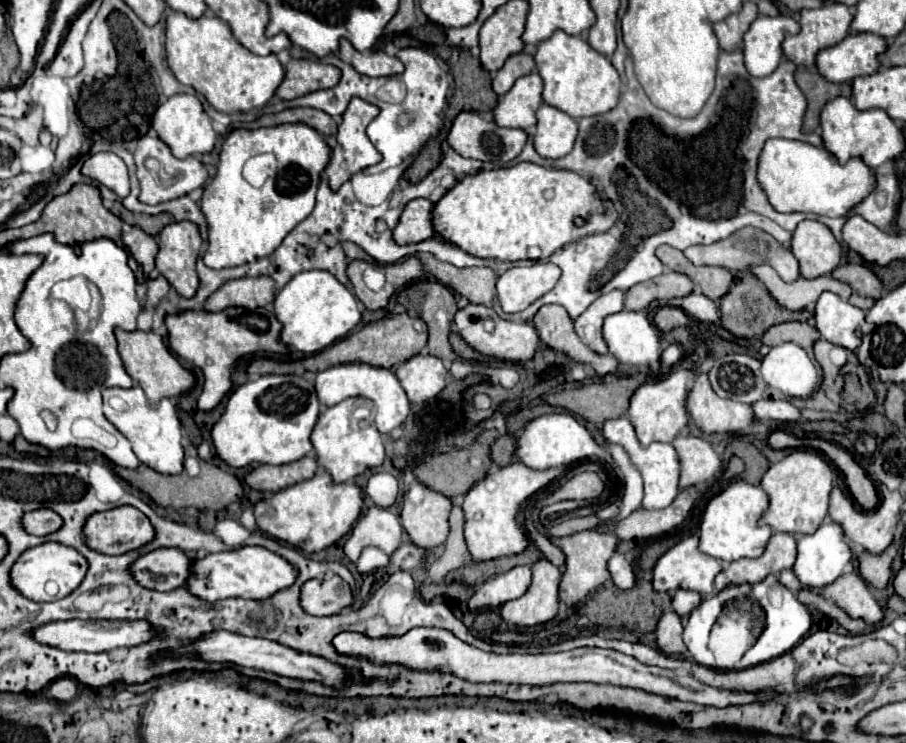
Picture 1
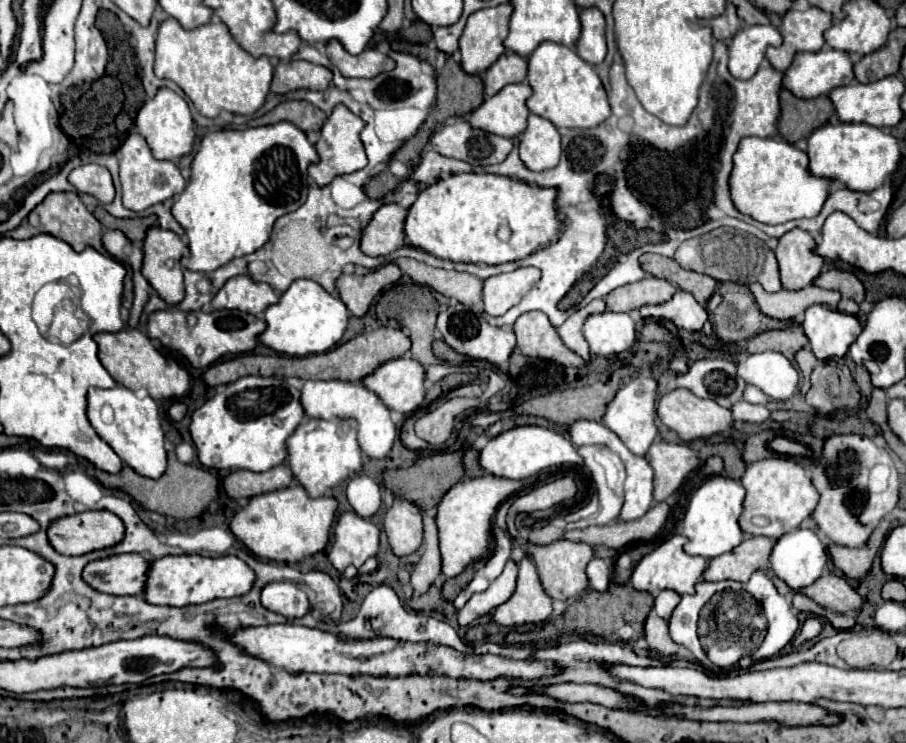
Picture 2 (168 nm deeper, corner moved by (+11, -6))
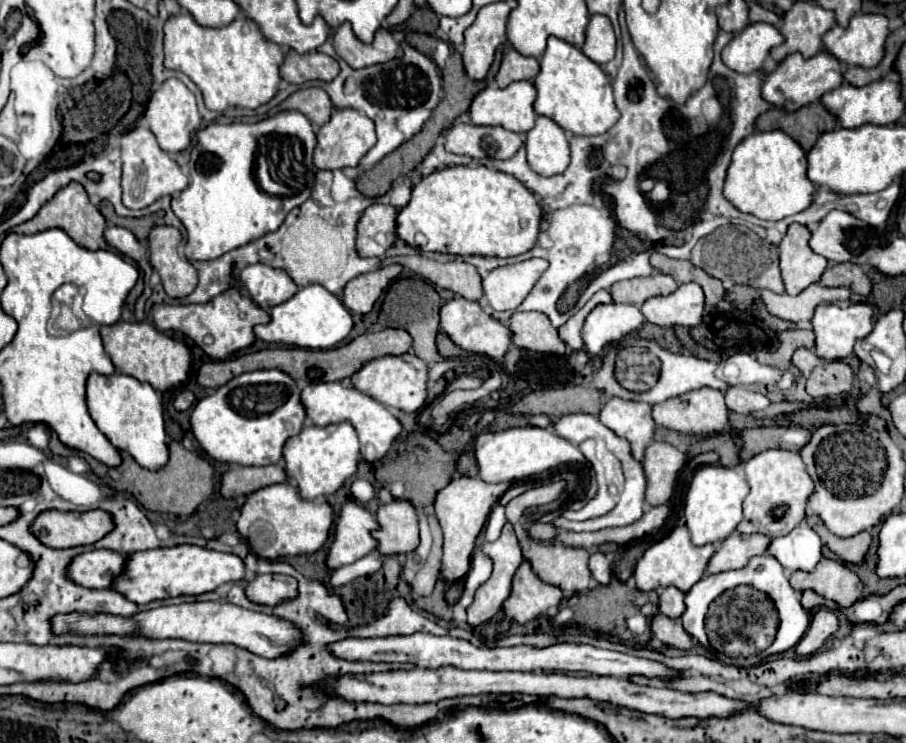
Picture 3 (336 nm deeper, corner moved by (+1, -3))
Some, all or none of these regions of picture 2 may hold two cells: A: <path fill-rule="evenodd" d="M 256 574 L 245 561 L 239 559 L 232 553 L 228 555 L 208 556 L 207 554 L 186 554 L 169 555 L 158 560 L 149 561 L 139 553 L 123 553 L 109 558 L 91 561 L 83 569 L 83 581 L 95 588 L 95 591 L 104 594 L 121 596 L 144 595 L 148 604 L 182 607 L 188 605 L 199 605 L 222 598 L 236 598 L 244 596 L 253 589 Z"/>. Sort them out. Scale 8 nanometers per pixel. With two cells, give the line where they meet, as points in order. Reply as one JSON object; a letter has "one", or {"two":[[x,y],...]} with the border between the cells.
{"A":{"two":[[151,562],[150,568],[147,571],[146,583],[143,587],[144,594]]}}

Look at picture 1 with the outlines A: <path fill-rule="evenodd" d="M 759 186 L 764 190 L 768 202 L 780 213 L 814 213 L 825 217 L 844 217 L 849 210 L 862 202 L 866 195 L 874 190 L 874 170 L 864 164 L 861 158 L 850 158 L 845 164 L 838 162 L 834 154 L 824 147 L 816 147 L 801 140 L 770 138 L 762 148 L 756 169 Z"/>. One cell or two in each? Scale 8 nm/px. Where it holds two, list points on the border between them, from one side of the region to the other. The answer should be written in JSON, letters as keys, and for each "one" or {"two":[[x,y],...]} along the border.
{"A":"one"}

